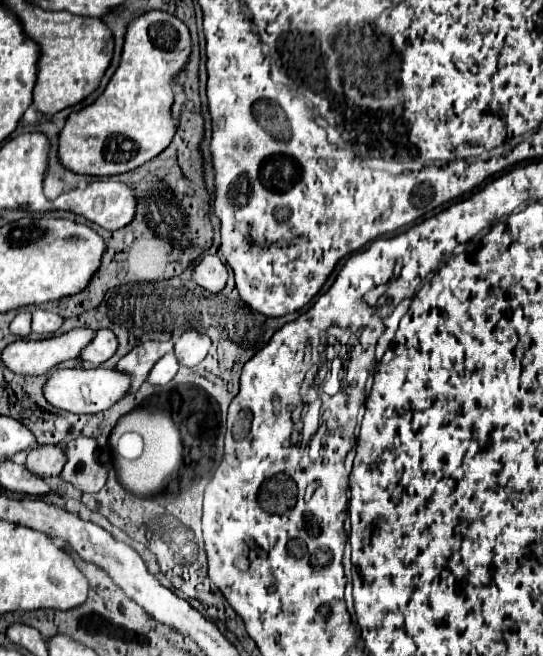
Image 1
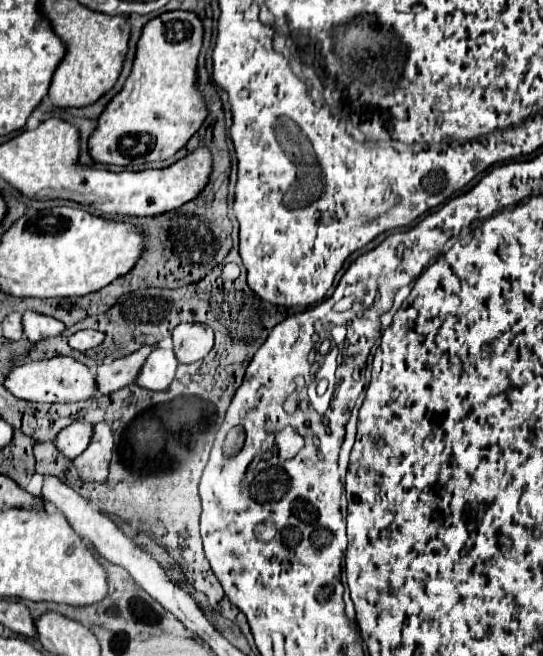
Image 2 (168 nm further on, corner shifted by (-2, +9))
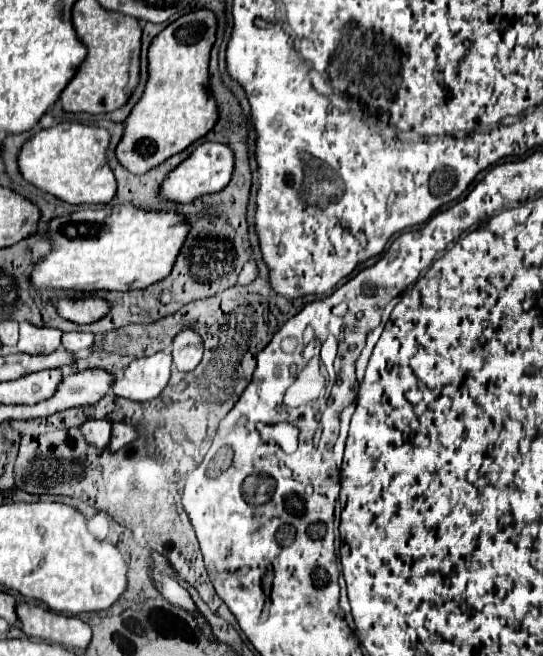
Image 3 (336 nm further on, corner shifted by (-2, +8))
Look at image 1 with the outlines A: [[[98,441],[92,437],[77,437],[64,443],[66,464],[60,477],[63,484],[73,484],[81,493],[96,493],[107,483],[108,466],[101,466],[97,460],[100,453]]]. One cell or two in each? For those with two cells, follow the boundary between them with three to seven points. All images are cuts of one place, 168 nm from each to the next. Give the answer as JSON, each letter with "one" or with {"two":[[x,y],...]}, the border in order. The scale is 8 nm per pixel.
{"A":"one"}

